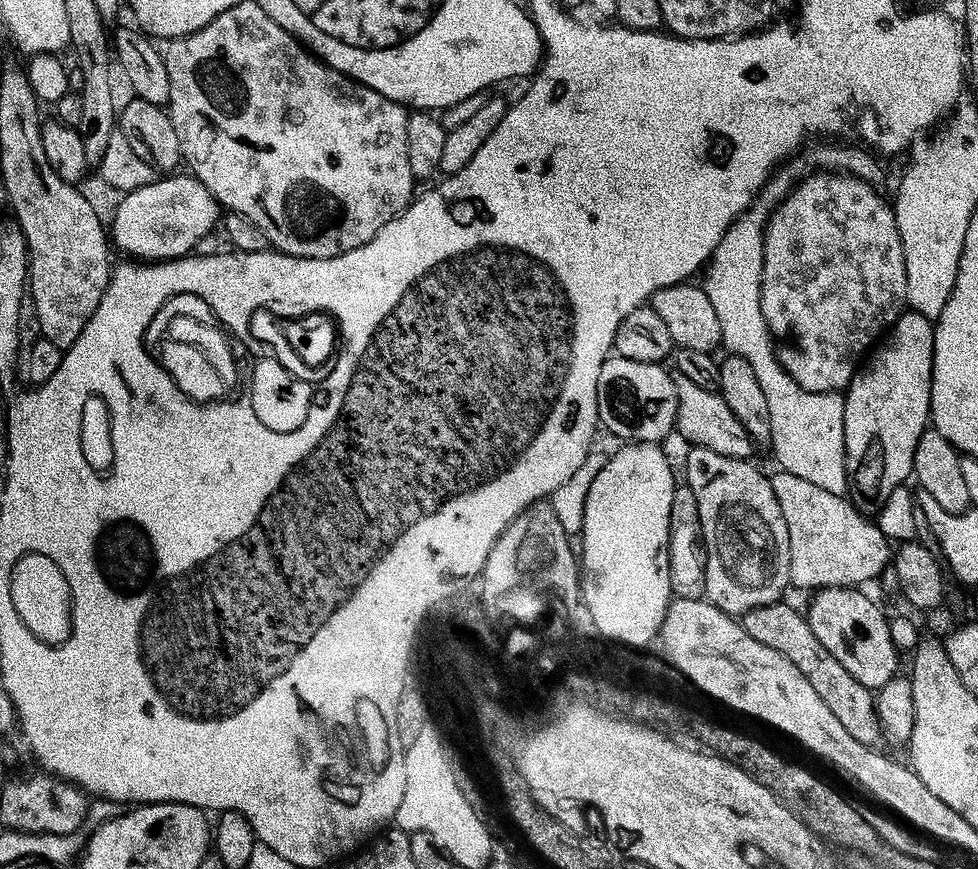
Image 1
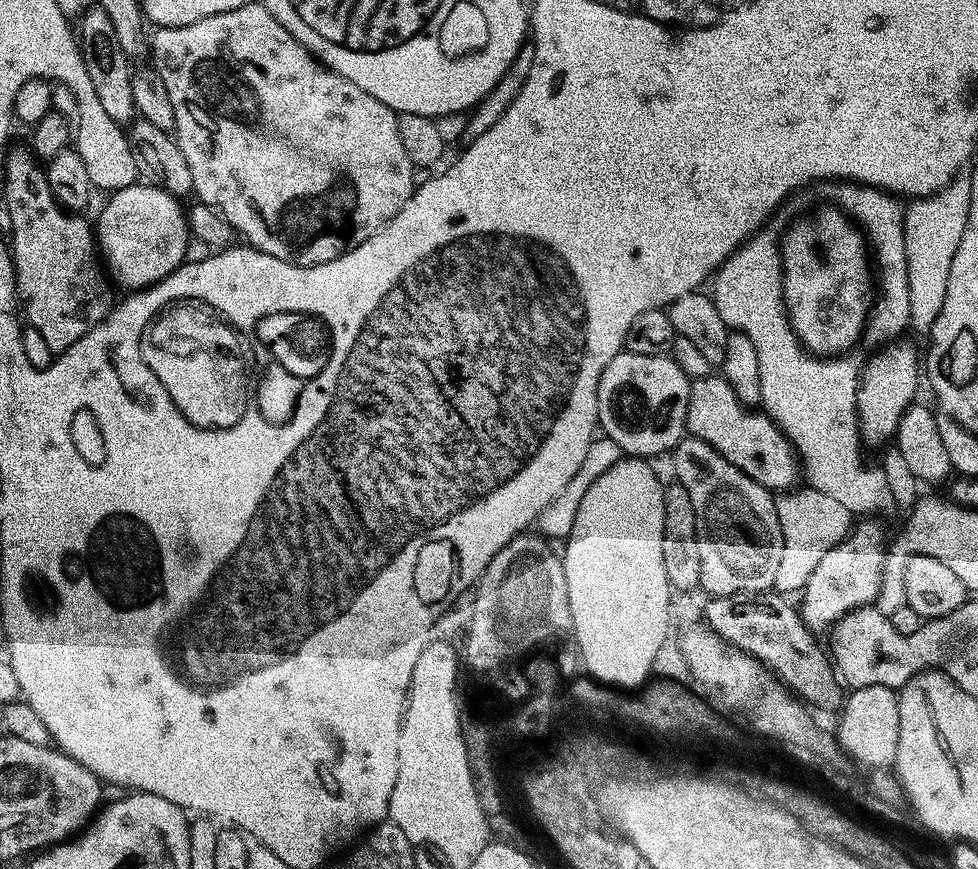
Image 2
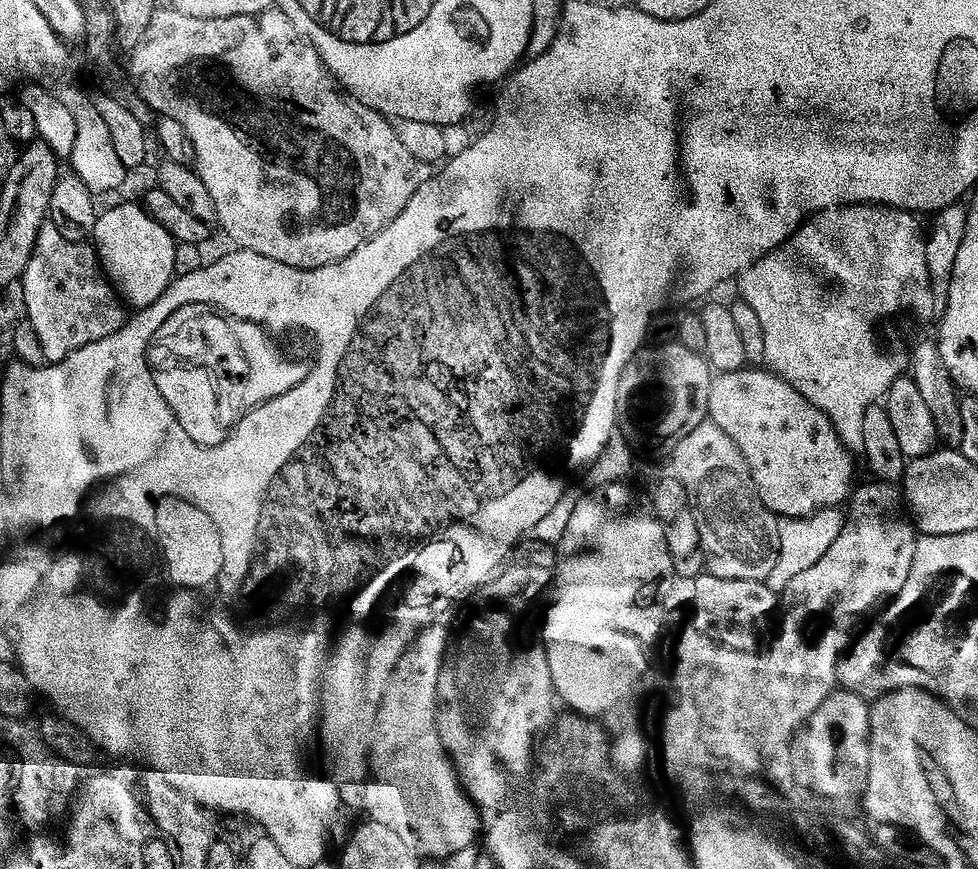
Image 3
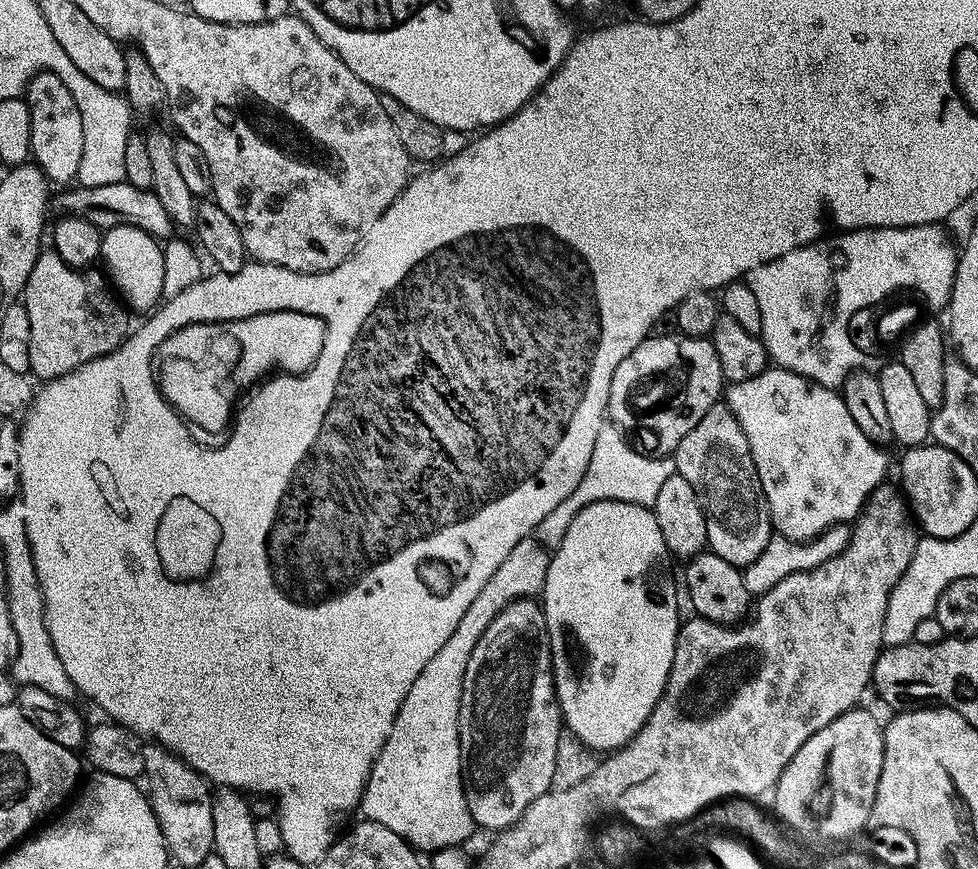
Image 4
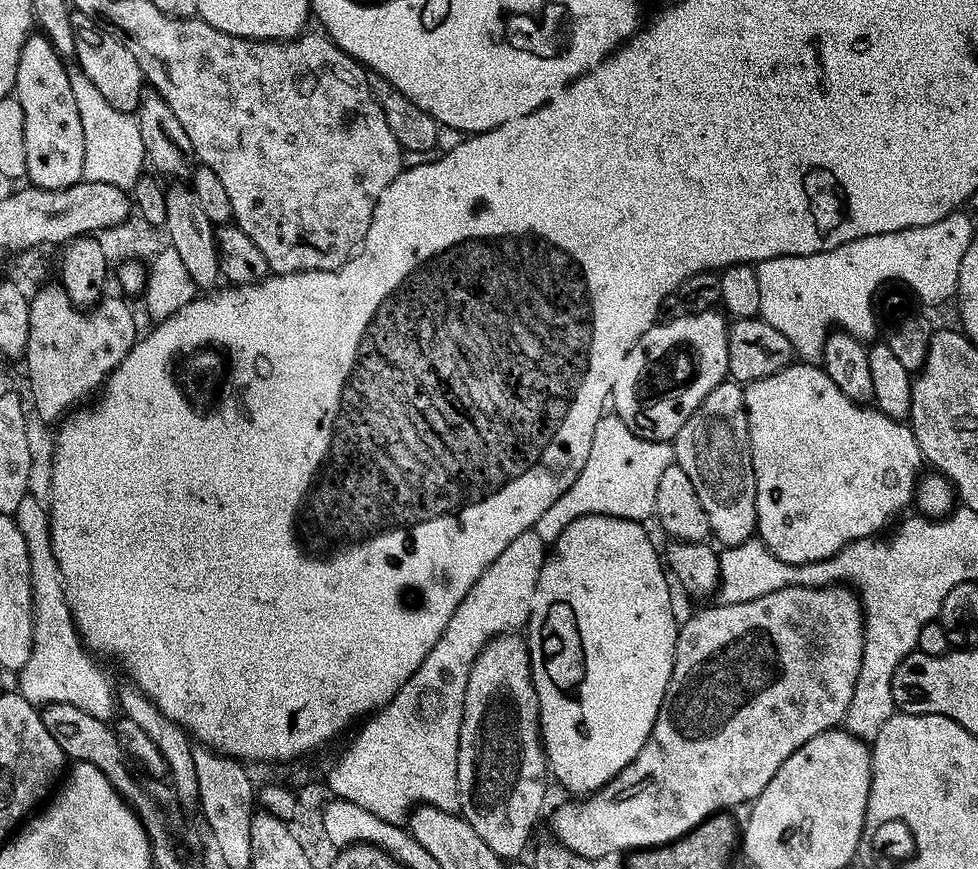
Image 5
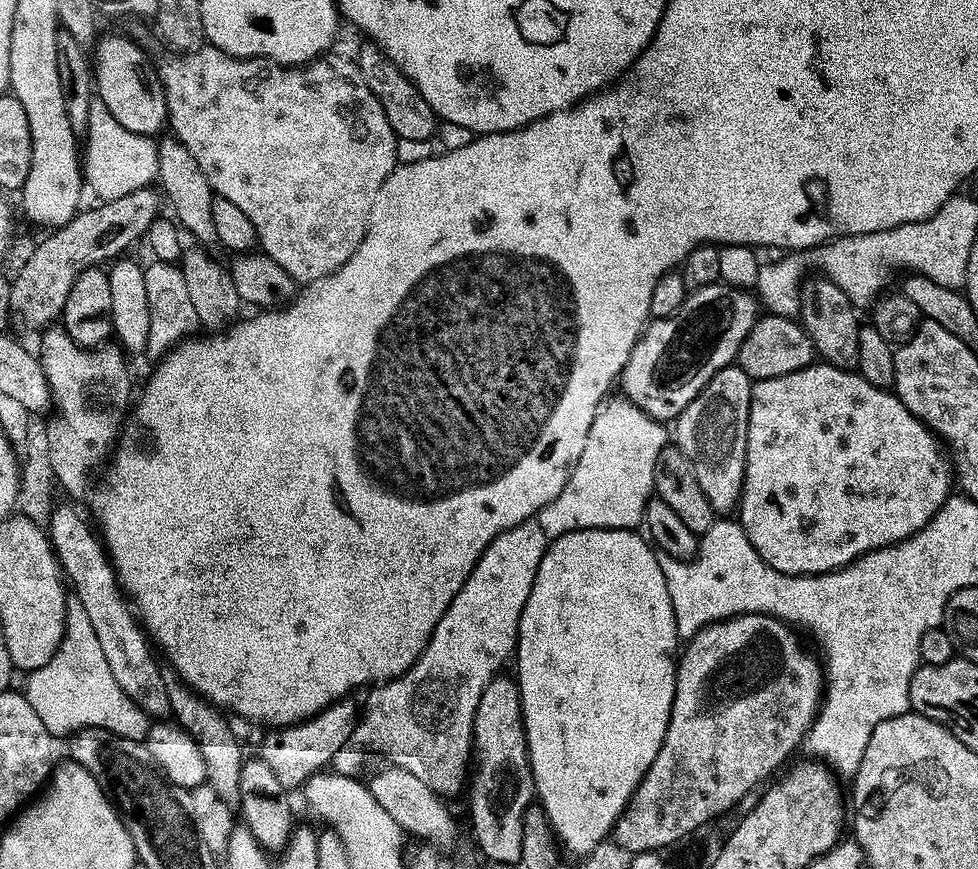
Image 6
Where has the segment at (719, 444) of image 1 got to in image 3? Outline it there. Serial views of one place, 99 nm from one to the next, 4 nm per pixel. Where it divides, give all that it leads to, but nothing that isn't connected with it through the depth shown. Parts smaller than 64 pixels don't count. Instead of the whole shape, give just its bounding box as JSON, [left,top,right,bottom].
[707,366,854,517]

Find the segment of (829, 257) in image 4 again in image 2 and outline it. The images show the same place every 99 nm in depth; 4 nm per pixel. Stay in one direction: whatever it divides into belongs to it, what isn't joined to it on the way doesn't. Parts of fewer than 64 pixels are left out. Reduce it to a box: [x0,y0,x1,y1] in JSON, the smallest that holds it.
[710,186,911,514]

